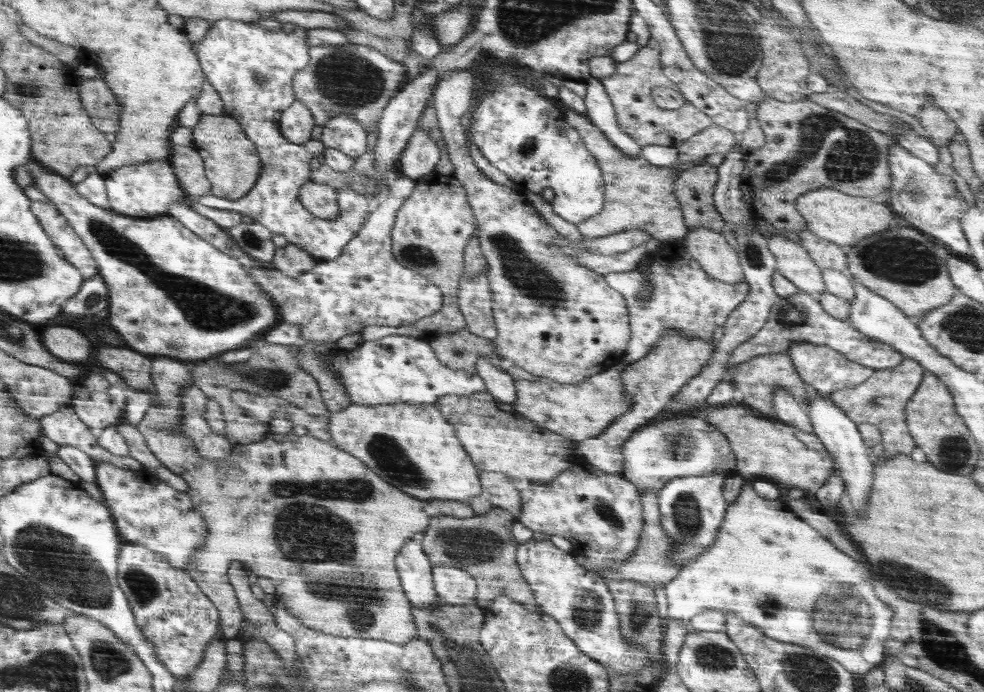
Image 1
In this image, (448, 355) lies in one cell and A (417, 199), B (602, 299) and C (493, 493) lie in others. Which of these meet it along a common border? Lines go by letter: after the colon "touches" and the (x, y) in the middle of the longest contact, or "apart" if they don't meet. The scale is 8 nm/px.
A: touches (447, 332)
B: touches (509, 359)
C: apart

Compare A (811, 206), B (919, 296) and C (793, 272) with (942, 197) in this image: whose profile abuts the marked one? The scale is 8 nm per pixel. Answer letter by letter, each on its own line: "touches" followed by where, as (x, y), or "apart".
A: touches (889, 206)
B: touches (921, 231)
C: apart

